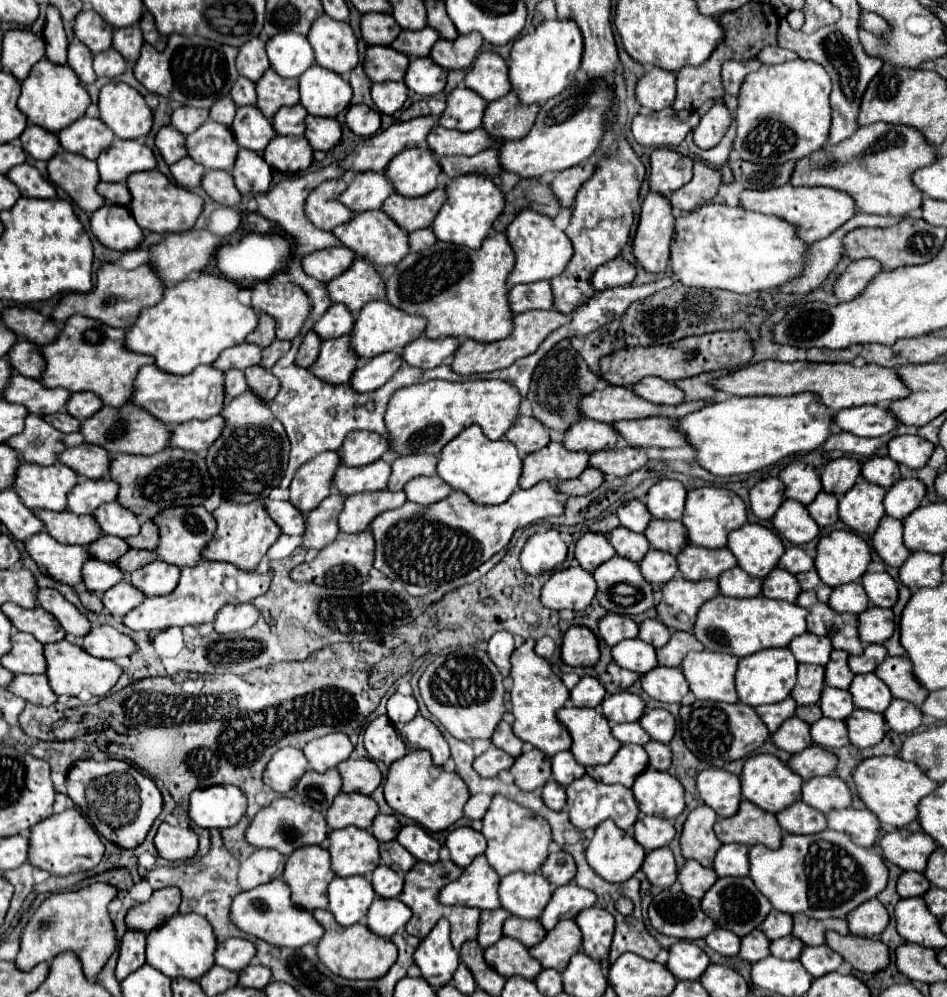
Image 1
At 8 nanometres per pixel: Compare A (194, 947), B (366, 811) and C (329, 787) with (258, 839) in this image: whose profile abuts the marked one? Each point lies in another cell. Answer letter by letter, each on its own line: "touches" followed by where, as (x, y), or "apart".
A: apart
B: touches (326, 821)
C: touches (310, 806)

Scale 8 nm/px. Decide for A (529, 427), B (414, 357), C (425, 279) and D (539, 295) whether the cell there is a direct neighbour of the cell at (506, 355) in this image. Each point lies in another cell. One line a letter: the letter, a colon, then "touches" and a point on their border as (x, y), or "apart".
A: apart
B: touches (457, 347)
C: touches (492, 341)
D: touches (533, 309)

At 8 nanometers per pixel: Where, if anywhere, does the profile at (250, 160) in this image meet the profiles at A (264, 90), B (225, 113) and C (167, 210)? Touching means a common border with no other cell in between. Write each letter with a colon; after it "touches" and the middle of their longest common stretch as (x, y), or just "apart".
A: apart
B: apart
C: apart

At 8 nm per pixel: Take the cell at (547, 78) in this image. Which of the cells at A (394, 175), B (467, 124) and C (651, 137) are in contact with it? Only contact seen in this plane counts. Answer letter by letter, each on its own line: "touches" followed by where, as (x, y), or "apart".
A: apart
B: apart
C: apart

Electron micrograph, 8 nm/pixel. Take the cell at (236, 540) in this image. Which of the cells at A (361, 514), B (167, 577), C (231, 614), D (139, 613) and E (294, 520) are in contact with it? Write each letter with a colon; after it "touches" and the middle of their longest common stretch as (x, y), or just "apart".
A: apart
B: apart
C: apart
D: touches (230, 563)
E: touches (272, 517)

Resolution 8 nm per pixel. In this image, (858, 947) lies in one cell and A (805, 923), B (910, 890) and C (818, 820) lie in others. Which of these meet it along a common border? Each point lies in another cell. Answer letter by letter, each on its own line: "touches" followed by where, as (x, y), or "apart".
A: touches (834, 931)
B: apart
C: apart

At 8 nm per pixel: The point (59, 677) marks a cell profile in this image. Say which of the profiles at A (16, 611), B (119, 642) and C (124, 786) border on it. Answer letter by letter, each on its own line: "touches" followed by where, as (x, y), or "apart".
A: touches (54, 642)
B: touches (94, 656)
C: apart

